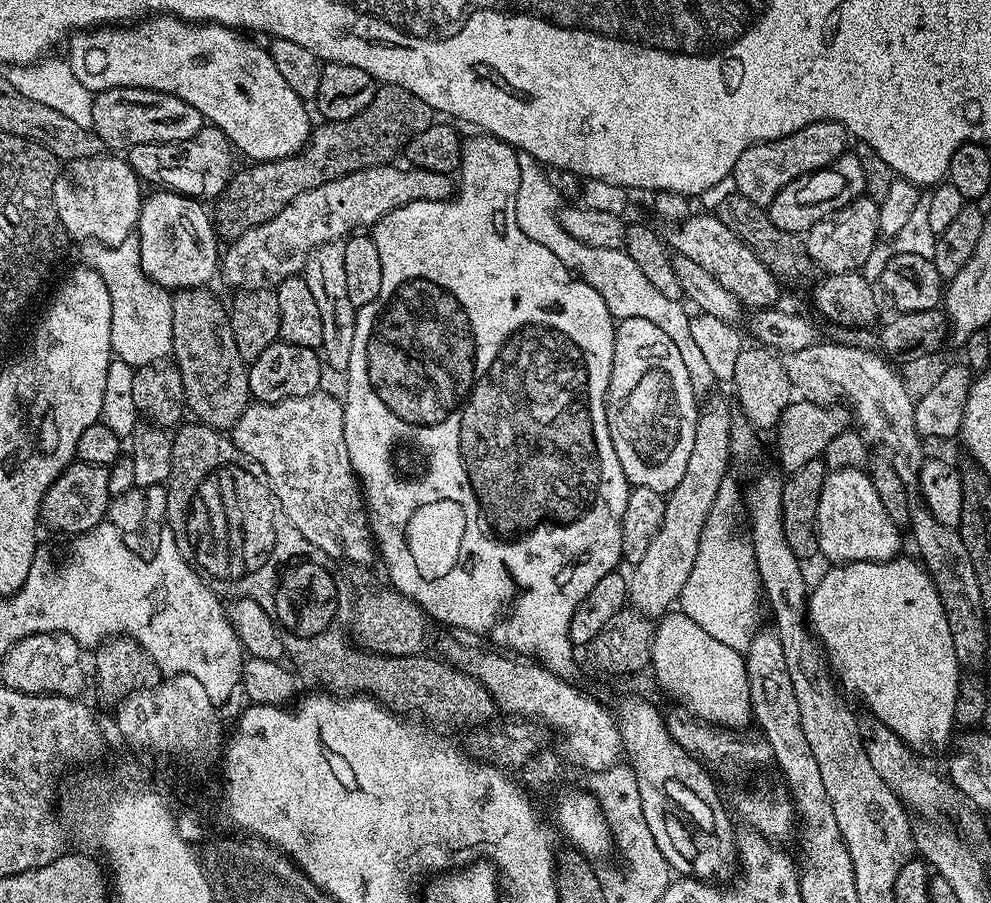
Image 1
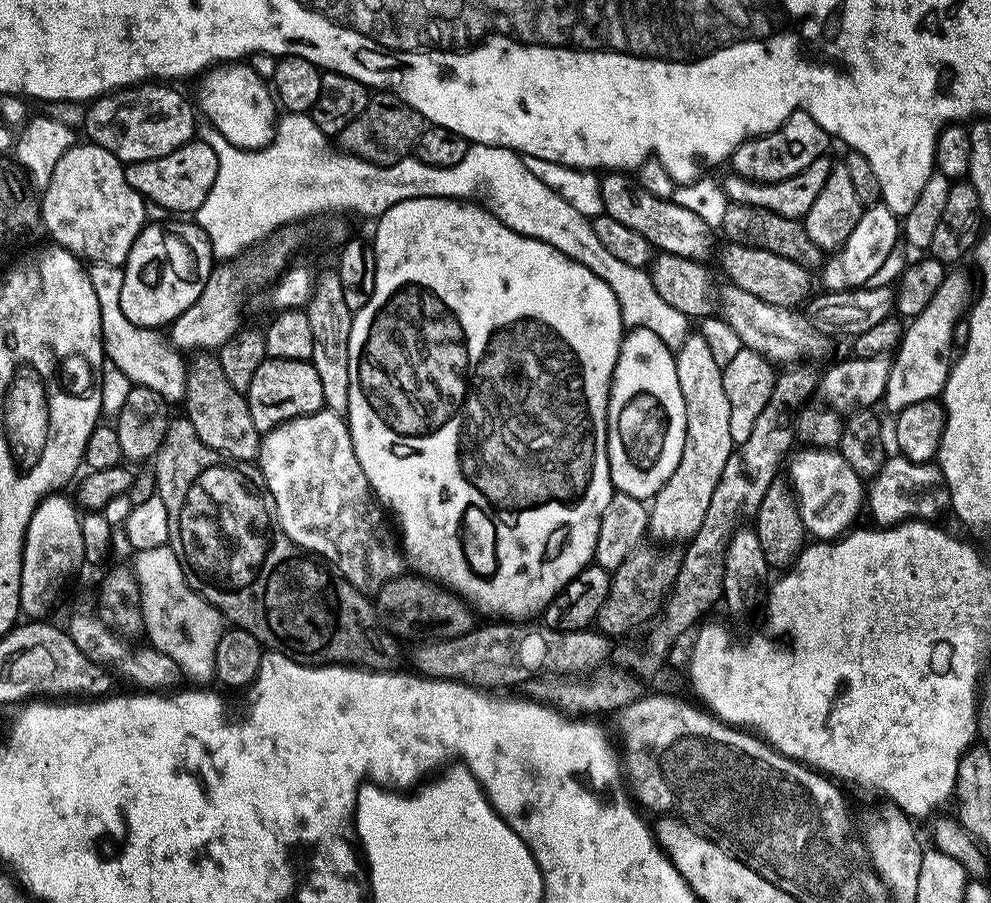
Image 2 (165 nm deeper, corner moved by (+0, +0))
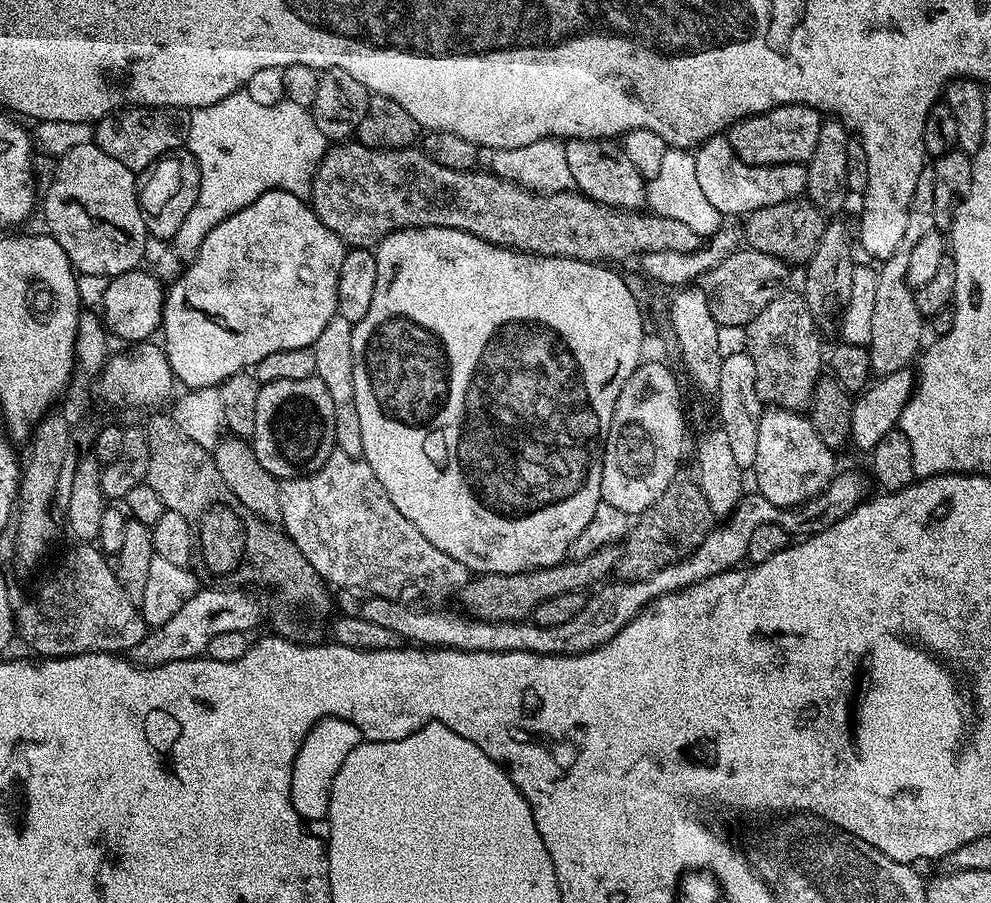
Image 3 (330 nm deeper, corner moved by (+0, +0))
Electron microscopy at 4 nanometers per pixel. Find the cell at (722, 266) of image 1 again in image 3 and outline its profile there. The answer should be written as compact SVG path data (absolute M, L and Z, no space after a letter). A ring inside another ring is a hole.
M569 140L565 143L567 165L570 166L575 191L594 202L623 212L639 212L645 207L647 190L642 174L626 158L623 147L612 140Z

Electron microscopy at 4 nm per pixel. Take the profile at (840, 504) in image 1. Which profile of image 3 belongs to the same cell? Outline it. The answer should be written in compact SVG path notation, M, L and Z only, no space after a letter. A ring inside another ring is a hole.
M769 407L761 411L758 422L758 454L752 468L756 472L755 491L761 492L774 506L795 508L822 491L838 471L837 453L818 438L811 419L800 412Z

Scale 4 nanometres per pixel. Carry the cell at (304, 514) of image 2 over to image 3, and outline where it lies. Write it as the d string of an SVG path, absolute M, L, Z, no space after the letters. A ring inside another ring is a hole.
M339 450L332 452L328 461L317 472L312 472L309 476L296 476L292 480L285 480L281 483L279 523L282 525L283 531L287 532L289 538L296 543L298 550L302 550L306 562L310 562L310 566L314 566L317 574L332 586L337 584L340 588L353 588L354 591L364 592L363 594L368 596L381 596L387 600L394 600L401 595L400 591L403 588L416 588L419 584L425 584L432 592L456 594L468 585L470 579L468 568L462 566L462 562L458 562L458 558L450 558L450 554L442 554L442 550L438 550L438 546L426 542L425 536L418 530L418 526L414 526L410 522L410 518L402 518L402 514L398 514L398 506L394 506L394 502L390 502L390 494L386 494L386 490L382 490L382 482L378 482L374 470L370 470L370 466L363 458L357 458Z

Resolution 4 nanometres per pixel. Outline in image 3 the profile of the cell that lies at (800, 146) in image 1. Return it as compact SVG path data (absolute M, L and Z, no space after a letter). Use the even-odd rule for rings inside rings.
M777 104L765 112L742 117L727 129L726 135L734 154L747 164L802 164L814 154L814 146L818 146L821 123L821 113L808 104Z

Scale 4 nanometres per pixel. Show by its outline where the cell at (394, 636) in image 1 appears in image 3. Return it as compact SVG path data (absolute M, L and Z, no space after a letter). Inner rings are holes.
M604 547L602 550L590 554L582 560L565 559L563 564L556 564L552 568L535 568L529 572L515 572L514 574L477 575L469 579L468 585L460 589L459 607L475 620L486 622L518 622L527 621L532 612L546 598L558 598L558 594L570 594L587 589L586 586L605 581L614 571L618 561L619 551L614 547Z

